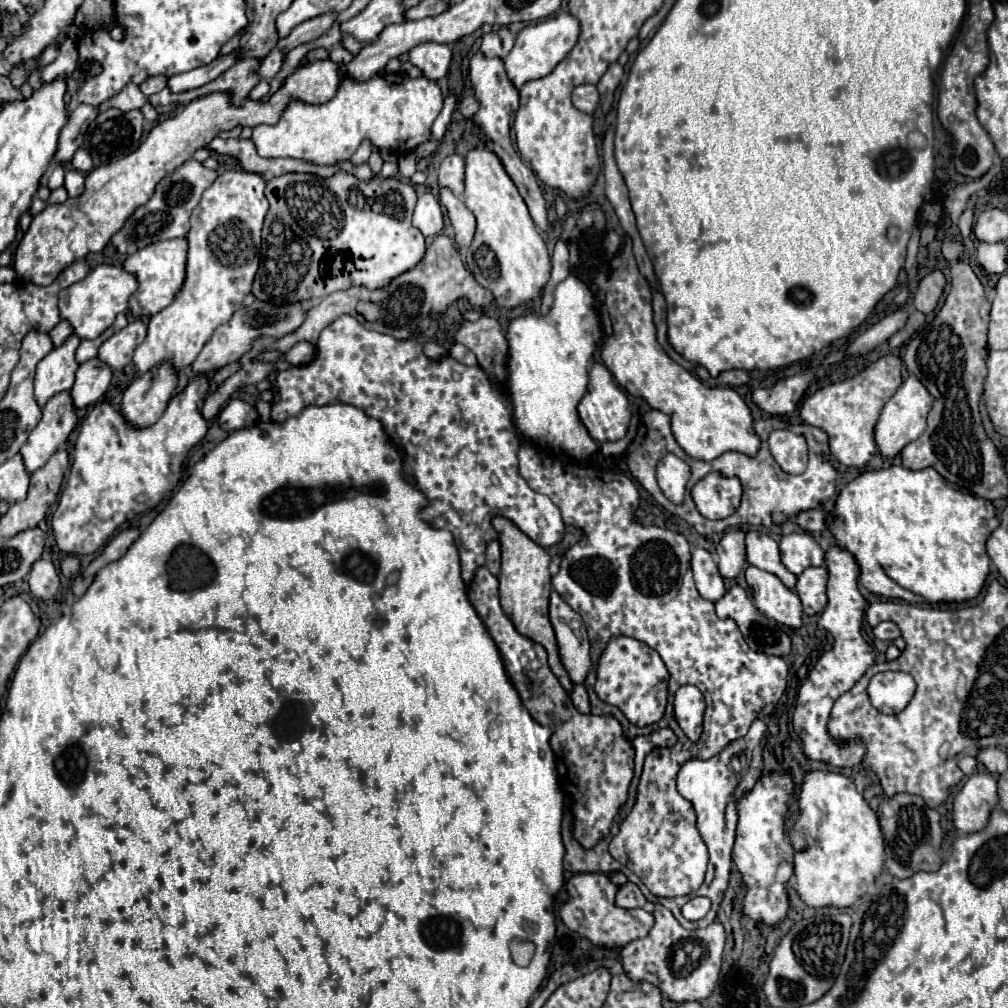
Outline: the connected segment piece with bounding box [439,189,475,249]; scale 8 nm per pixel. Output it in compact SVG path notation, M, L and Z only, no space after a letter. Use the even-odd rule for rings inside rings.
M441 189L441 195L439 195L441 203L445 205L447 213L449 213L449 219L451 219L451 225L455 229L455 241L457 241L457 247L469 247L471 241L473 241L473 235L475 235L475 215L465 207L463 199L455 197L451 191L447 189Z

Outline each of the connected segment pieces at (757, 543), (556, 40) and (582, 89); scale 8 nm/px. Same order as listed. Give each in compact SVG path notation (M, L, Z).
M747 531L747 561L759 569L765 569L777 575L789 589L795 587L797 577L781 563L779 559L779 545L767 533Z
M559 13L555 15L555 19L551 17L541 23L525 27L523 31L519 31L515 39L515 47L505 57L507 77L515 83L515 87L521 87L527 81L535 81L549 75L557 67L557 63L573 49L573 45L577 43L577 37L579 37L579 23L569 13Z
M579 85L573 91L573 105L583 113L593 113L599 103L599 93L595 85Z

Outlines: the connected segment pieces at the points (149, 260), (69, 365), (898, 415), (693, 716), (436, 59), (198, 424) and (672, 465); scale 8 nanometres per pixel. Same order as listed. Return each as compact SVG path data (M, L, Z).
M179 237L179 239L167 239L167 241L157 241L151 243L143 249L139 249L137 253L129 255L123 263L123 269L129 273L135 273L139 279L139 289L135 291L135 295L131 297L131 313L133 317L149 317L159 313L163 307L171 305L175 295L181 291L183 283L185 283L185 273L187 273L187 239Z
M69 335L61 347L55 347L39 361L35 375L35 399L41 407L53 395L73 387L75 373L79 369L79 363L75 361L79 341L81 339L77 335Z
M909 375L903 385L897 389L897 393L885 403L883 411L881 411L881 417L875 425L875 441L877 441L877 447L879 451L885 455L885 457L893 457L897 455L907 443L915 441L927 427L927 415L933 407L933 395L927 391L927 387L915 377L915 375Z
M684 685L679 688L674 699L674 715L678 724L683 727L687 737L695 741L703 731L703 715L706 707L702 693L694 685Z
M423 43L409 51L409 61L423 71L431 81L437 81L449 73L451 49L441 43Z
M205 375L195 377L169 401L161 419L147 429L135 429L125 423L121 413L109 403L93 407L81 425L71 475L61 495L59 509L53 513L53 533L61 551L69 555L95 553L115 529L131 521L135 515L153 509L163 495L179 483L187 453L205 437L207 425L199 409L207 387L209 383Z
M665 455L659 461L659 487L665 493L665 497L673 503L683 501L689 475L691 475L689 465L675 455Z

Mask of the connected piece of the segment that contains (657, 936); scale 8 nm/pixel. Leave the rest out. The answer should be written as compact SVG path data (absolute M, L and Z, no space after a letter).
M661 903L655 905L655 925L645 939L631 941L623 951L623 967L633 981L649 981L657 985L669 999L677 1003L703 1001L715 989L721 971L725 945L725 929L721 923L711 923L705 929L683 929L673 913Z

